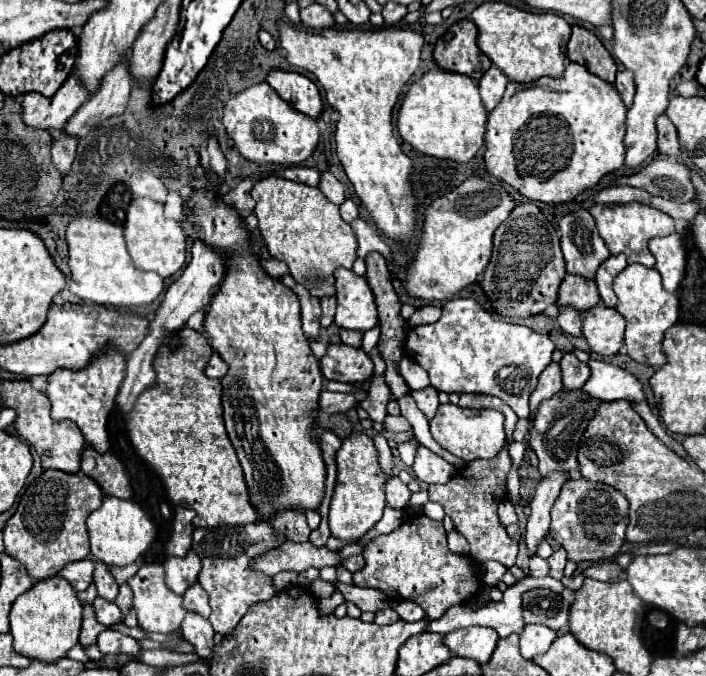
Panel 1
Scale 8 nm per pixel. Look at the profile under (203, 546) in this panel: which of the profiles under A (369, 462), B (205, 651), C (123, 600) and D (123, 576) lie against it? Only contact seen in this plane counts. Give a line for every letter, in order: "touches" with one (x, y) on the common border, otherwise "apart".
A: apart
B: touches (211, 625)
C: apart
D: apart

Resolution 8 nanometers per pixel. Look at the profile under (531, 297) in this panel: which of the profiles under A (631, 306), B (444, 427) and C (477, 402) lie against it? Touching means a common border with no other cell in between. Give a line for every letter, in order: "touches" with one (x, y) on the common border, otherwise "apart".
A: apart
B: apart
C: apart

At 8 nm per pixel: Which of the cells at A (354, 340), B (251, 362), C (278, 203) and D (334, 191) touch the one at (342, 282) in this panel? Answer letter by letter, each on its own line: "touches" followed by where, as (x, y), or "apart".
A: touches (352, 329)
B: apart
C: touches (333, 277)
D: apart

